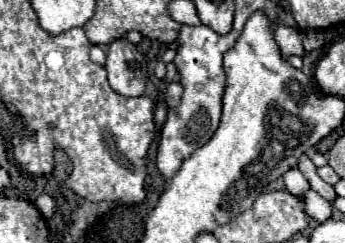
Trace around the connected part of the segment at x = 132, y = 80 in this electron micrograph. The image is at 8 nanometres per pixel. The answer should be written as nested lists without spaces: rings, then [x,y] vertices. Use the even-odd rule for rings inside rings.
[[[114,39],[106,53],[106,71],[112,89],[124,97],[138,97],[146,89],[146,61],[126,39]]]

